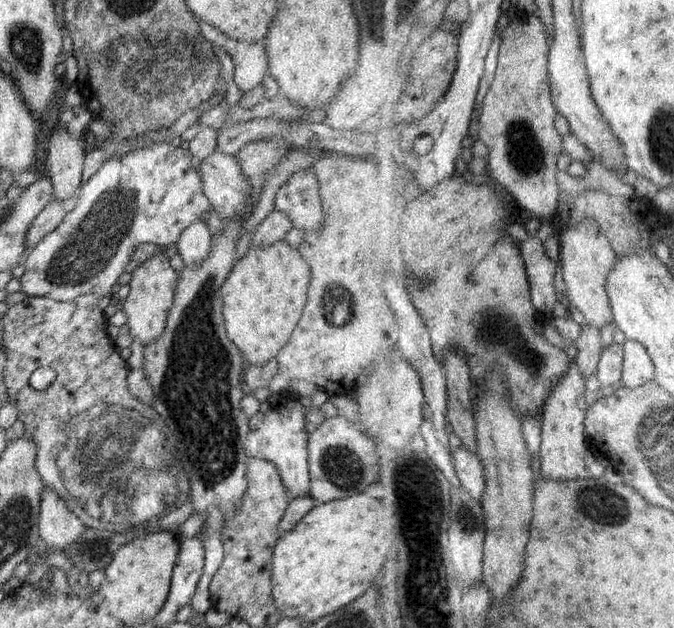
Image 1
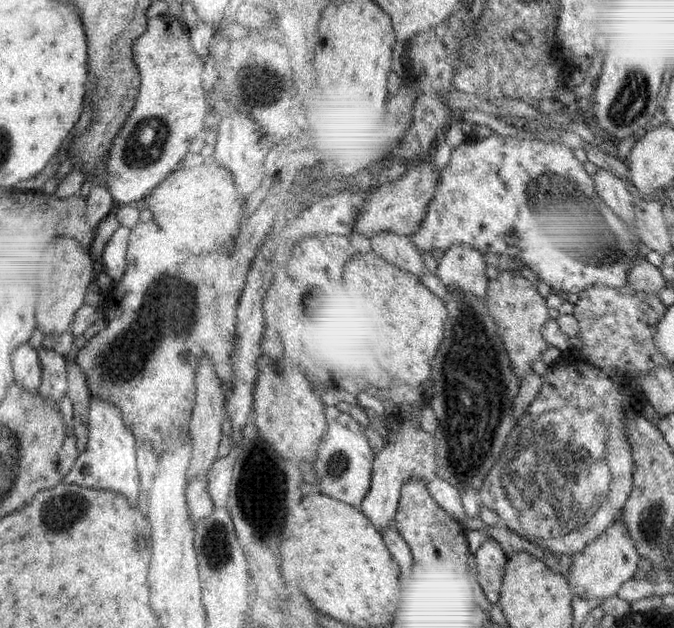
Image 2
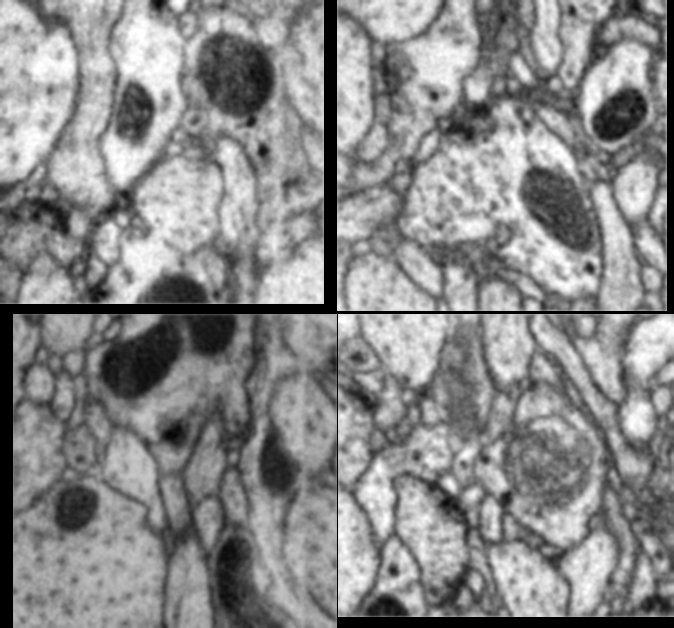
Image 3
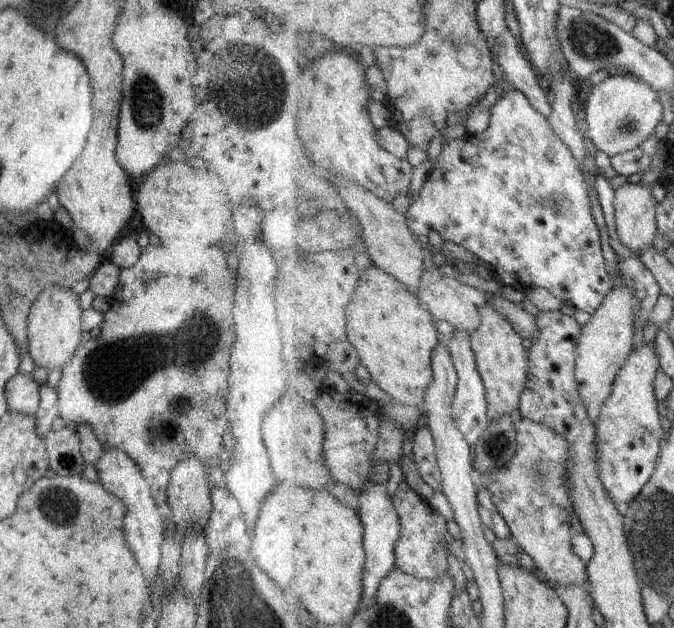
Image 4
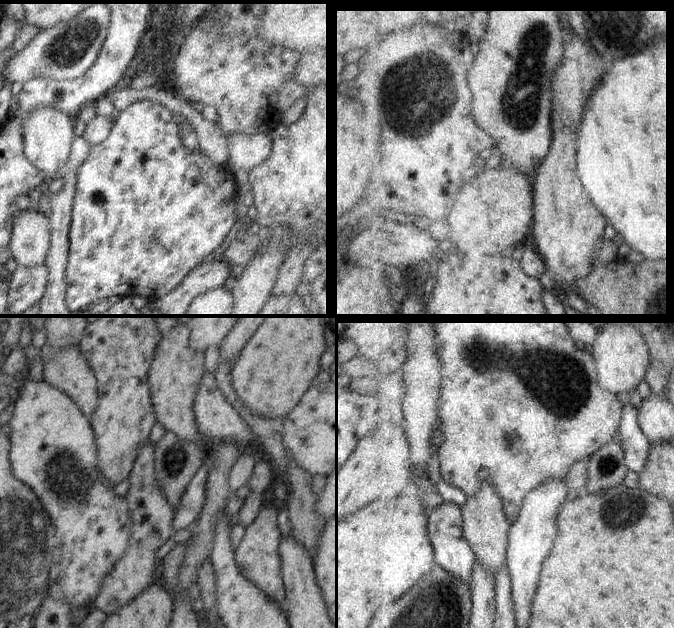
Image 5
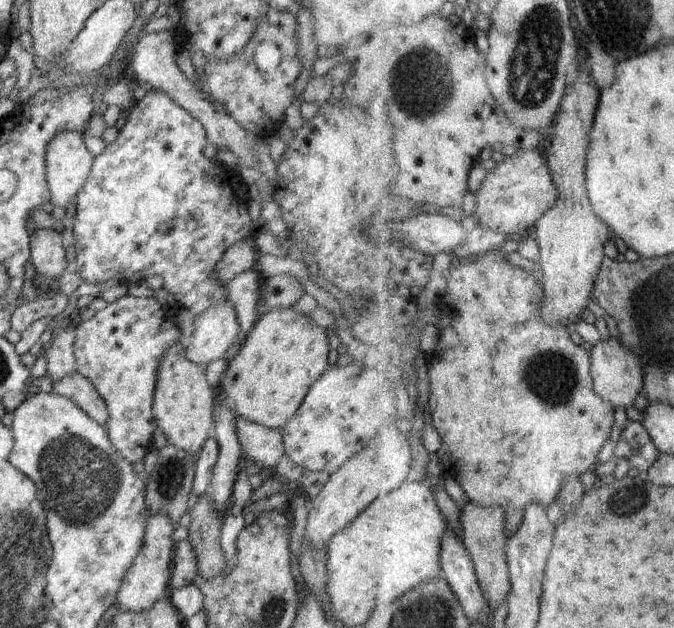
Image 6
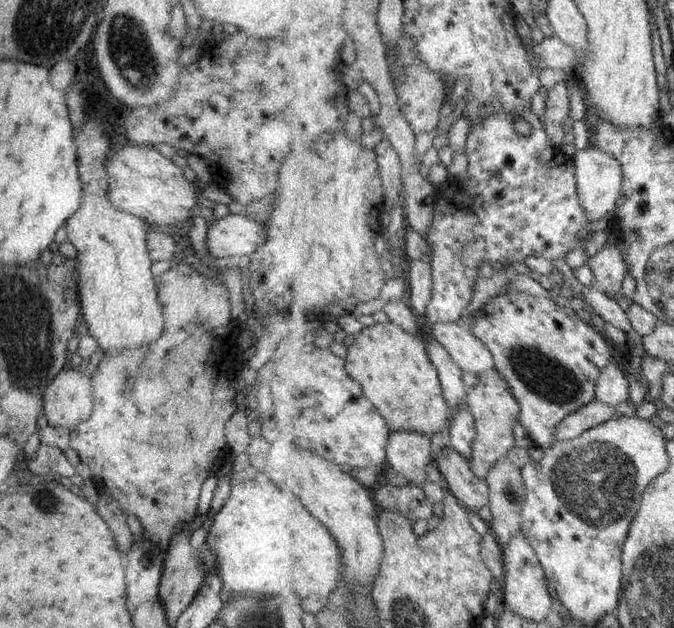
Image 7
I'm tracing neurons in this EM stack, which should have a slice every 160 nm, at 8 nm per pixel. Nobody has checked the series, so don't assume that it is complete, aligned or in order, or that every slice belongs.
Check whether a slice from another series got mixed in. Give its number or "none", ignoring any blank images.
none

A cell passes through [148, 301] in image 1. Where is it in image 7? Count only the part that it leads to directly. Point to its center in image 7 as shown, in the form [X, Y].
[492, 406]

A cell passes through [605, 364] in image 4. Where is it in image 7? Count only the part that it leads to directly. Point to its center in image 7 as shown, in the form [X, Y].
[597, 413]

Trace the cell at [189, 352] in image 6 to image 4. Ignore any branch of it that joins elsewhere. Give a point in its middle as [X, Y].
[443, 296]

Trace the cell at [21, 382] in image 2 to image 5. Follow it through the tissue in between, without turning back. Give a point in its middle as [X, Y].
[660, 419]

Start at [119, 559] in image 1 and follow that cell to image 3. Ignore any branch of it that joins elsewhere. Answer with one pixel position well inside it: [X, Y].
[531, 590]

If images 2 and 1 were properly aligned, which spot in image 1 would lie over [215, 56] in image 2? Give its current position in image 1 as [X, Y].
[478, 49]

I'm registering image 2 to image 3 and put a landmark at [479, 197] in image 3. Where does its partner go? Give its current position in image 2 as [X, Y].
[481, 206]

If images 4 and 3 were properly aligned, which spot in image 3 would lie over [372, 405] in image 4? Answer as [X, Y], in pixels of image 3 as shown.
[372, 394]

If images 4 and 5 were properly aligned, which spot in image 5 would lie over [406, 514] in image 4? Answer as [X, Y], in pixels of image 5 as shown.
[265, 517]

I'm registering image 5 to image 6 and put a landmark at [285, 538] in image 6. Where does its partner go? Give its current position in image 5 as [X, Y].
[283, 541]

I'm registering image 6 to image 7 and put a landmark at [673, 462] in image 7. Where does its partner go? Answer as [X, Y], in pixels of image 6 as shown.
[2, 456]

